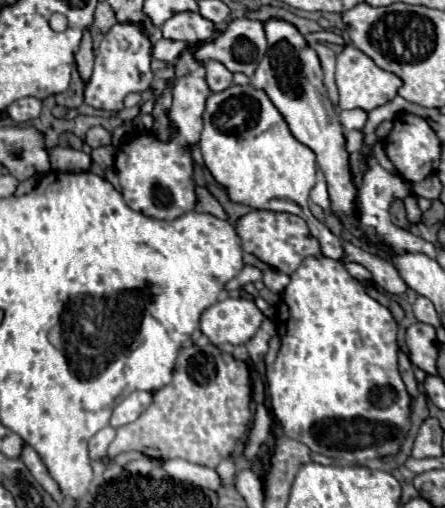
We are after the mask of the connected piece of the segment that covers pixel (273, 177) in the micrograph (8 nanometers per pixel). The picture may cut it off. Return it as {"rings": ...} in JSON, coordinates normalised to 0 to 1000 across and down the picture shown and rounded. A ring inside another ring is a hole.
{"rings":[[[515,169],[465,193],[447,291],[465,335],[506,366],[515,390],[578,413],[649,417],[676,425],[717,472],[735,508],[766,512],[766,472],[739,457],[694,413],[694,378],[708,366],[712,319],[699,291],[676,283],[591,177],[569,169]]]}

